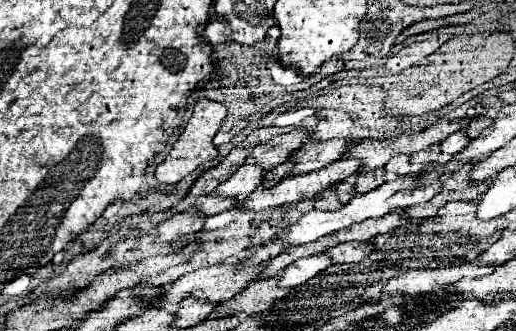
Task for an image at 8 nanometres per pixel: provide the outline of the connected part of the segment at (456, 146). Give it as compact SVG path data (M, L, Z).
M456 131L456 133L452 133L450 137L446 137L446 139L440 143L440 149L442 149L442 153L446 153L446 155L454 155L454 153L462 151L462 147L466 147L468 141L470 141L468 135L464 135L462 131Z

